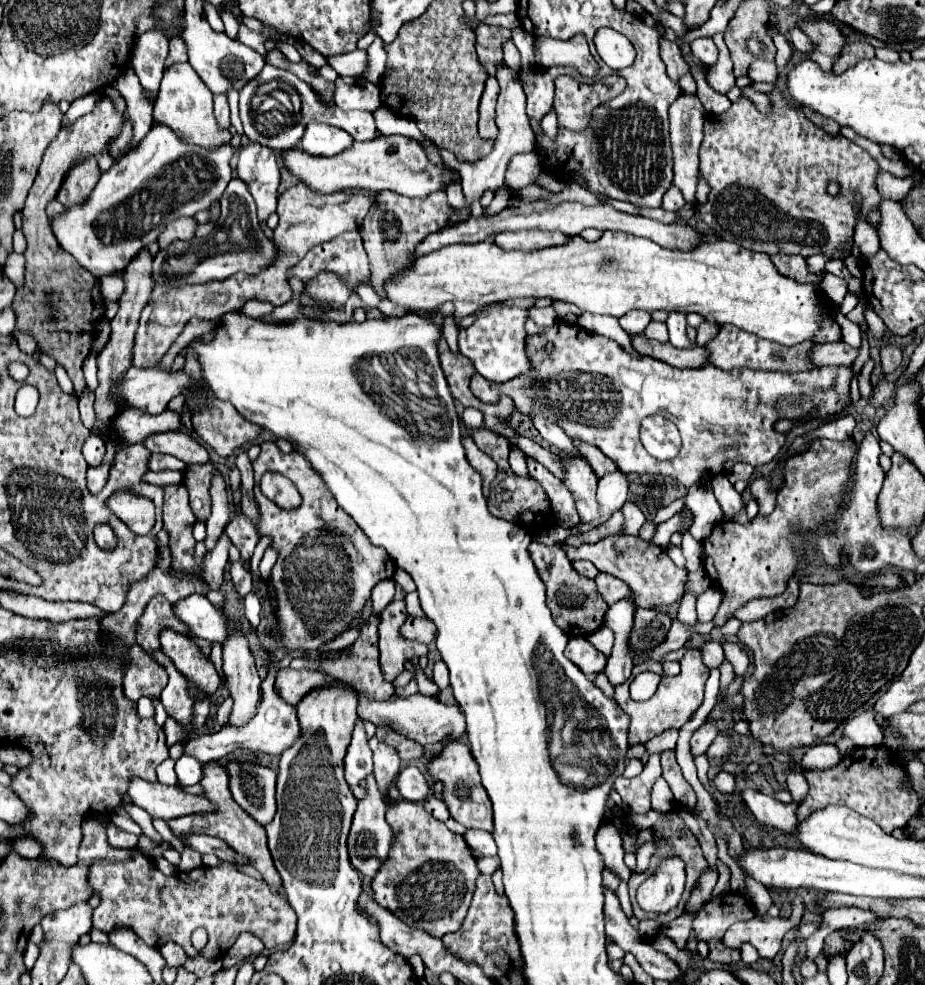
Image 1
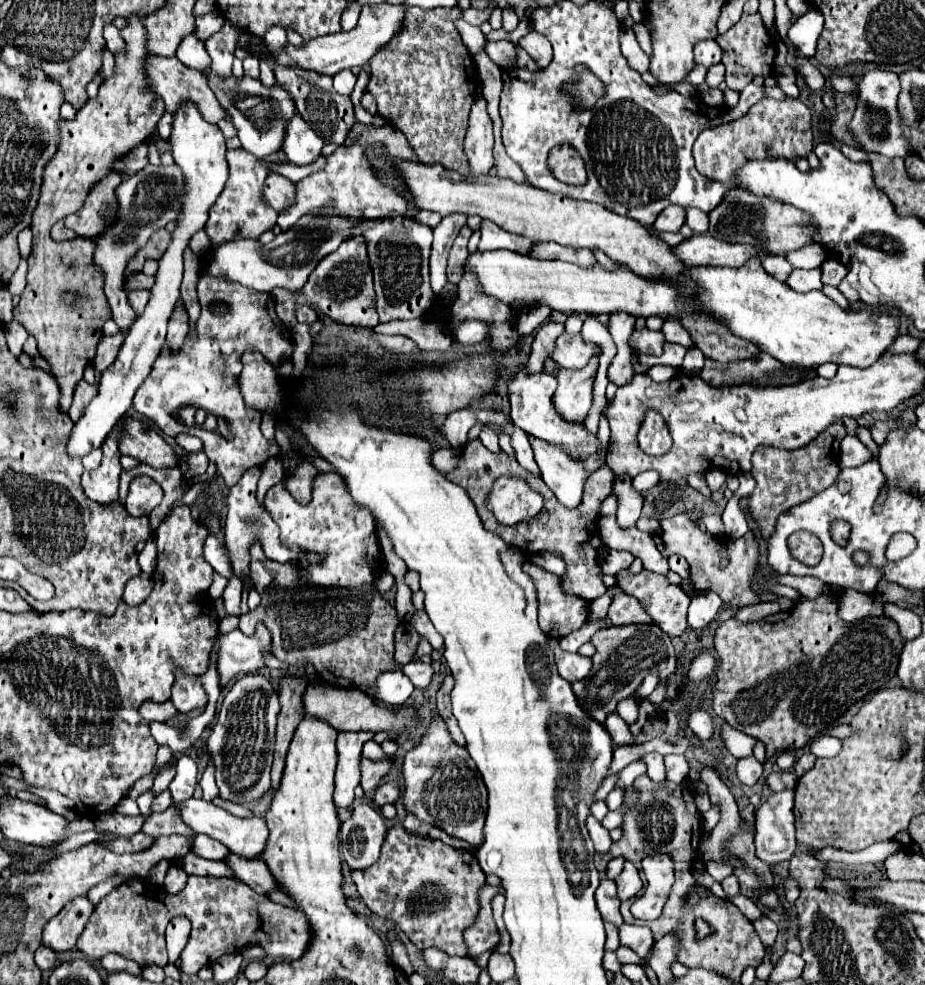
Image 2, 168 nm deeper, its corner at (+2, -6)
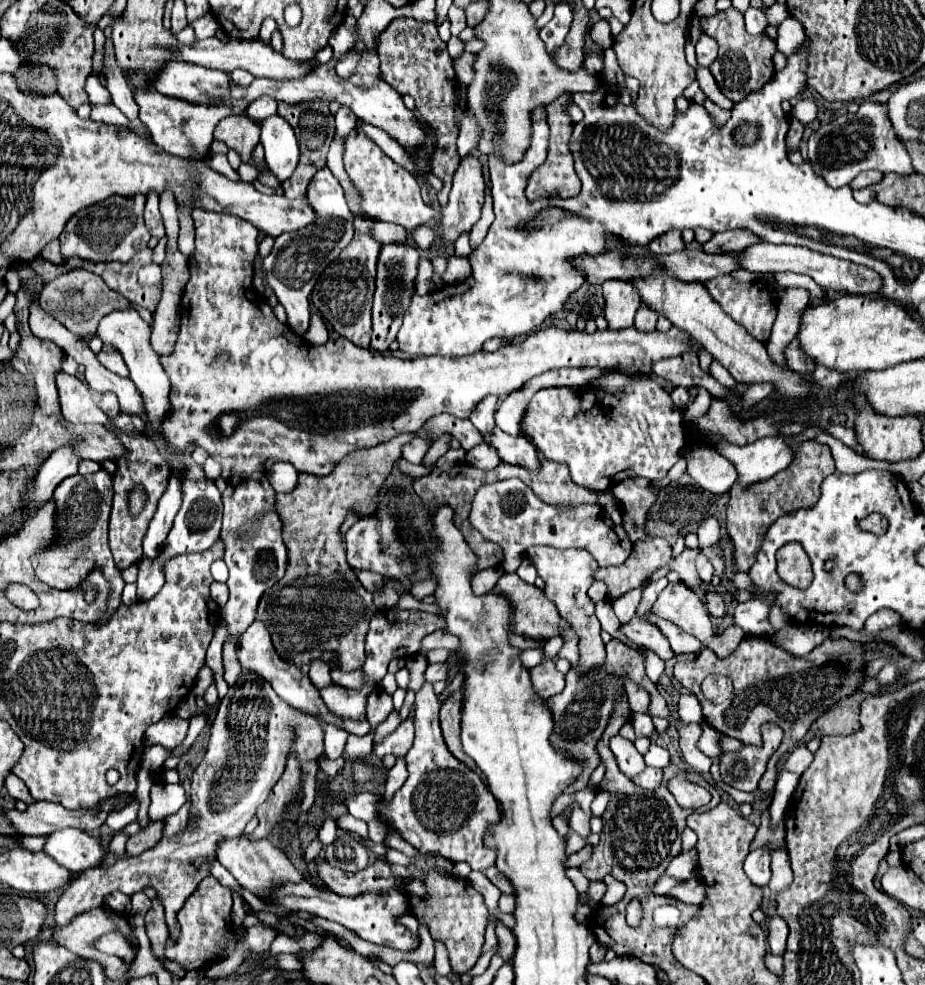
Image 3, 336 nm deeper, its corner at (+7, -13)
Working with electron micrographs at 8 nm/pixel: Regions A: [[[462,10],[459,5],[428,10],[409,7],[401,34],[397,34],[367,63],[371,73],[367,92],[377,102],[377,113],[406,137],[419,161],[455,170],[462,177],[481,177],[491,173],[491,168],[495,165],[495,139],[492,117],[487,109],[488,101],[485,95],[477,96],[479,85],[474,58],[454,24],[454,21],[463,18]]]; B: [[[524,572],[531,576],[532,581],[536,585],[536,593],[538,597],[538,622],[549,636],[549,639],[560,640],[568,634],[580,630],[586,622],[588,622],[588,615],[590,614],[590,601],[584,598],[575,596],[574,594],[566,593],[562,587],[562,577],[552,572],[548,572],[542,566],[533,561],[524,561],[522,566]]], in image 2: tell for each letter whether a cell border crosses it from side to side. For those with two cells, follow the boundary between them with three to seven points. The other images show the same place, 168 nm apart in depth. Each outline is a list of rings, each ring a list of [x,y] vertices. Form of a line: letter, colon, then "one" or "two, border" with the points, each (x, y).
A: two, border (477, 96), (470, 106), (468, 126), (462, 142), (470, 174)
B: one

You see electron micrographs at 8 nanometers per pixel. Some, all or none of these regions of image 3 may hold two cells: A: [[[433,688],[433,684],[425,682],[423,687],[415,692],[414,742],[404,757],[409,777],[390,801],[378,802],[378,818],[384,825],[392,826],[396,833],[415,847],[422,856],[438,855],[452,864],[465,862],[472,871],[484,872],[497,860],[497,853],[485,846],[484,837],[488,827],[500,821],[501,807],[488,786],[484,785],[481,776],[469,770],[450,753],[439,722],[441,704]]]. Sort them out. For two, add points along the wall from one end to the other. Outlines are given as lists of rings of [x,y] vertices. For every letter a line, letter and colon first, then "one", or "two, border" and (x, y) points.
A: one

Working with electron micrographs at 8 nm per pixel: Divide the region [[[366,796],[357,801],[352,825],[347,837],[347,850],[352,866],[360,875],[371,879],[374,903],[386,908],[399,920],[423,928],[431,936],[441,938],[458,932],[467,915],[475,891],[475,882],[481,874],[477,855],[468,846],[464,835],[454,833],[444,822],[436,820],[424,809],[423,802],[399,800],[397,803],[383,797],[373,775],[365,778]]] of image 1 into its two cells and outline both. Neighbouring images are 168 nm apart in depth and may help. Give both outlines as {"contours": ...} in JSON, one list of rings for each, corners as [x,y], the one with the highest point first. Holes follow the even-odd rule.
{"contours":[[[[369,775],[365,780],[366,796],[357,801],[357,808],[347,837],[347,850],[350,862],[356,871],[359,871],[360,875],[371,879],[387,860],[391,842],[393,841],[393,832],[385,820],[388,798],[383,797],[383,793],[373,775]]],[[[388,800],[385,820],[392,829],[393,841],[387,860],[380,866],[377,874],[371,877],[374,903],[392,912],[393,916],[397,916],[408,926],[423,928],[436,938],[442,939],[444,935],[458,932],[471,906],[475,882],[481,874],[475,851],[468,846],[464,835],[454,833],[444,822],[428,813],[423,802],[399,800],[393,803]]]]}

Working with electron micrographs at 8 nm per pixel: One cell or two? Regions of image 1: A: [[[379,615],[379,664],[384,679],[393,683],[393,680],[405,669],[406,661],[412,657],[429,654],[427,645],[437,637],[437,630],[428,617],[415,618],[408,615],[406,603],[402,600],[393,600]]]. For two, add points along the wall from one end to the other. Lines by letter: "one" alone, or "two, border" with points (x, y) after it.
A: two, border (408, 615), (401, 624), (399, 633), (407, 639), (427, 644)

